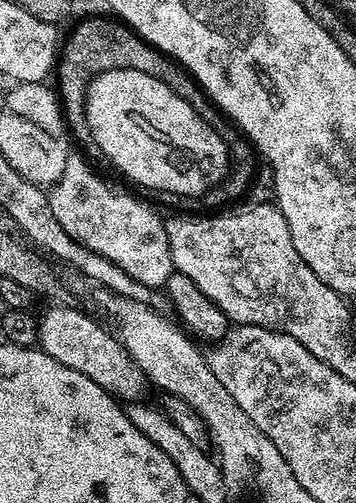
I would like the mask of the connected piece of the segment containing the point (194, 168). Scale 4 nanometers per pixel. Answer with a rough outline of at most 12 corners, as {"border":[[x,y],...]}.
{"border":[[100,73],[86,120],[103,160],[202,197],[227,140],[164,81]]}

